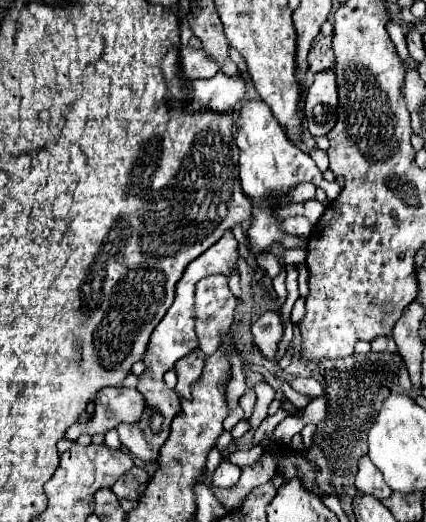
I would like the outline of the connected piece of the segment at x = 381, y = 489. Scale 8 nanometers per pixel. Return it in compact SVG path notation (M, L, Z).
M367 455L359 459L359 471L357 471L357 477L355 477L355 487L361 493L377 497L379 501L387 499L393 493L389 489L389 485L383 481L381 471L377 471L377 467L371 463L371 459Z

